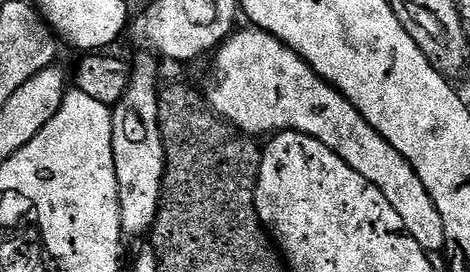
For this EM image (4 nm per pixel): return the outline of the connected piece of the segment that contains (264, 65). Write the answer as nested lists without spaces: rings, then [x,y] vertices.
[[[242,28],[233,31],[215,53],[216,81],[206,91],[208,107],[232,127],[253,138],[291,130],[320,140],[334,150],[346,166],[358,170],[366,182],[378,186],[378,190],[386,194],[386,202],[398,210],[402,226],[424,252],[443,253],[442,216],[410,162],[368,125],[366,118],[358,114],[337,88],[321,80],[294,49],[260,28]]]

